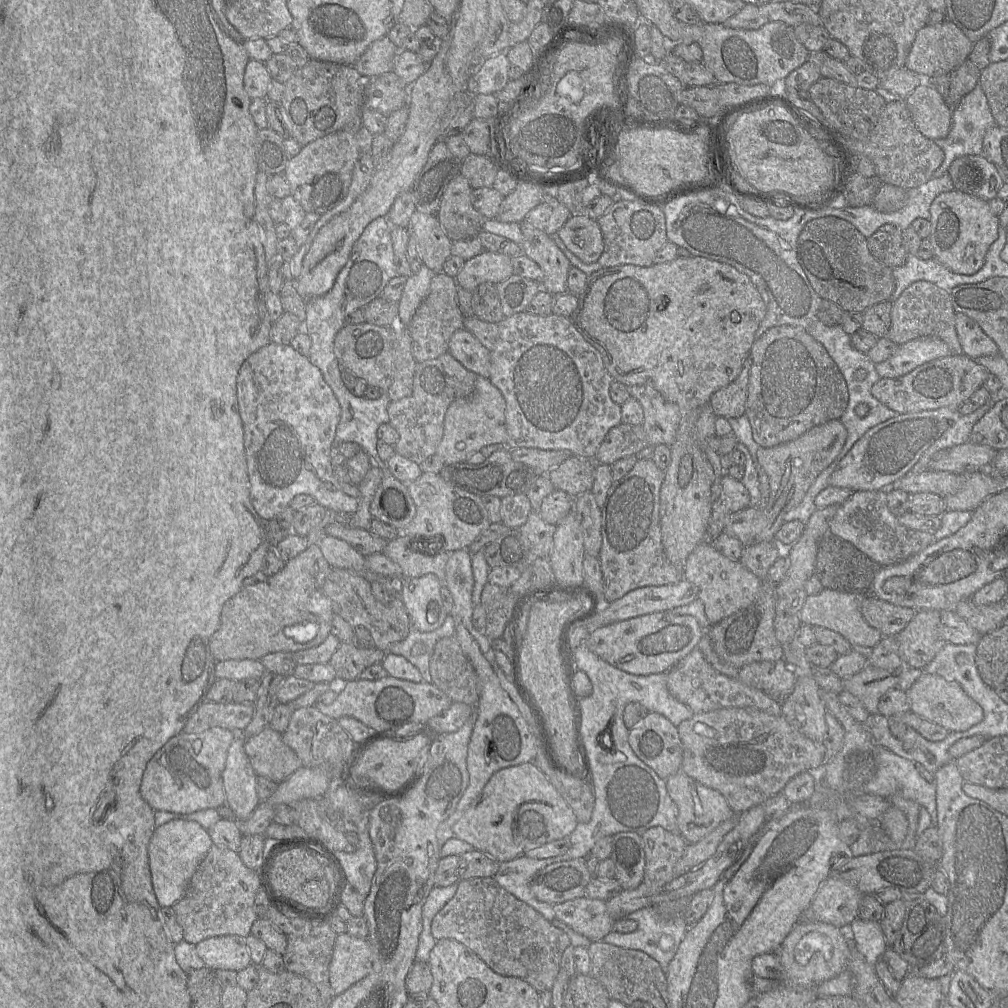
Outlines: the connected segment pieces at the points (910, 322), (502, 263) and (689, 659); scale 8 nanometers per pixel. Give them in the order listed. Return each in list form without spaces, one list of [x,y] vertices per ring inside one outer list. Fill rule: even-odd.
[[[917,281],[906,288],[900,297],[892,302],[891,323],[885,338],[901,346],[911,340],[935,337],[945,342],[951,355],[962,353],[955,329],[956,312],[950,293],[927,281]]]
[[[484,250],[465,261],[456,276],[458,288],[473,292],[482,283],[499,284],[514,274],[512,258],[503,253]]]
[[[697,647],[667,672],[667,688],[674,698],[687,705],[694,714],[722,708],[752,707],[770,715],[782,715],[781,701],[744,684],[738,678],[731,678],[718,672]]]

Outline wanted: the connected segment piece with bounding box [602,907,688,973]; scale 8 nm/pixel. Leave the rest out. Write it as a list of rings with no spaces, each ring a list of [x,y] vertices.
[[[645,907],[629,913],[626,918],[637,922],[638,927],[635,931],[620,933],[612,930],[602,939],[602,941],[622,948],[645,952],[660,964],[665,973],[669,962],[674,957],[678,946],[688,929],[688,925],[685,922],[683,915],[673,918],[665,918],[658,913],[656,907]]]

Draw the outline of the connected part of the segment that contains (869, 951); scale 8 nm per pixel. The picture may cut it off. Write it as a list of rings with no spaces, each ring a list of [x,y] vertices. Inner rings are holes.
[[[859,917],[856,918],[848,926],[848,936],[854,941],[858,952],[864,957],[866,962],[872,966],[876,964],[878,959],[888,948],[880,922],[877,921],[863,920]]]

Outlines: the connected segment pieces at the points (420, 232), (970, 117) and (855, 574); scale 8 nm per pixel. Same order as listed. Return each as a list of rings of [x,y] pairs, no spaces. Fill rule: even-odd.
[[[415,211],[409,231],[416,240],[422,263],[435,273],[442,272],[445,261],[452,255],[452,240],[443,231],[437,215]]]
[[[978,82],[974,89],[966,94],[961,101],[952,108],[952,125],[947,137],[934,140],[935,144],[944,152],[944,160],[940,167],[933,173],[932,178],[939,178],[945,173],[948,173],[952,162],[959,157],[982,155],[984,135],[995,125],[997,124],[991,113],[987,98]]]
[[[828,532],[818,542],[814,573],[824,588],[856,594],[872,594],[875,575],[882,566],[853,543]]]

